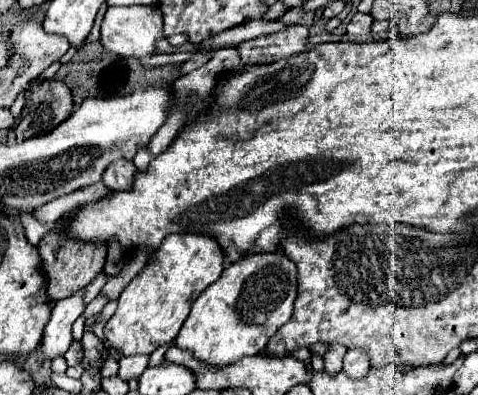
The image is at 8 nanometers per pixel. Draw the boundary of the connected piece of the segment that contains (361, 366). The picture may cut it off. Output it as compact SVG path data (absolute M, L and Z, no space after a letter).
M353 347L347 351L345 359L343 359L343 369L345 373L361 379L361 375L367 375L371 363L369 363L369 355L365 353L365 349L361 347Z

